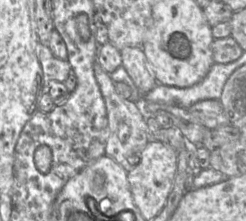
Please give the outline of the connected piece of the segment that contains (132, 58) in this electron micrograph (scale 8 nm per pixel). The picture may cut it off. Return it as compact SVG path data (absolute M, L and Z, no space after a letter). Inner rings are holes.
M126 47L121 51L122 65L141 95L150 92L156 79L148 67L146 56L140 47Z

